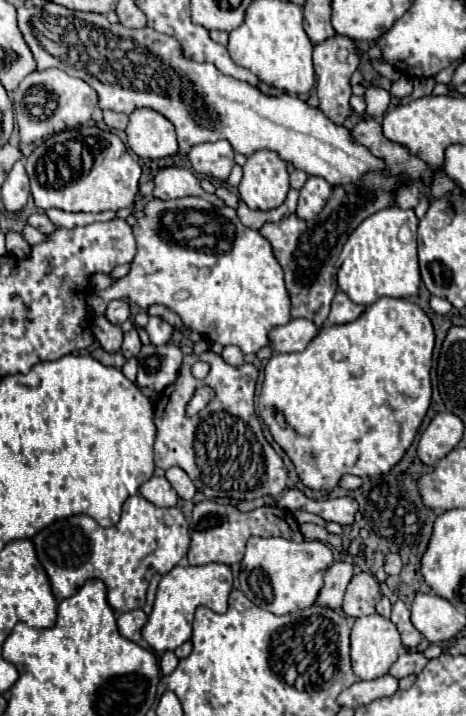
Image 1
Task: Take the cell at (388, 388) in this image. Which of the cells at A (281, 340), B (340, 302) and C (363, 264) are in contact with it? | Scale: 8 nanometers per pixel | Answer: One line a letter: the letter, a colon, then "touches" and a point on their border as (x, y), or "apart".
A: touches (303, 349)
B: touches (347, 321)
C: touches (390, 297)

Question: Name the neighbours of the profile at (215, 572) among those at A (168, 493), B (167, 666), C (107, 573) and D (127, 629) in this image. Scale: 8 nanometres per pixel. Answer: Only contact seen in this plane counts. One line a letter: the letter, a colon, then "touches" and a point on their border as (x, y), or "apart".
A: apart
B: touches (165, 651)
C: touches (171, 569)
D: touches (142, 627)

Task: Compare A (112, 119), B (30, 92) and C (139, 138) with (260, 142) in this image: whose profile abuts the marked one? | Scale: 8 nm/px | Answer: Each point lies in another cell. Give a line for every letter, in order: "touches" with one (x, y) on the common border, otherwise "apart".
A: touches (116, 111)
B: touches (73, 76)
C: touches (166, 119)

